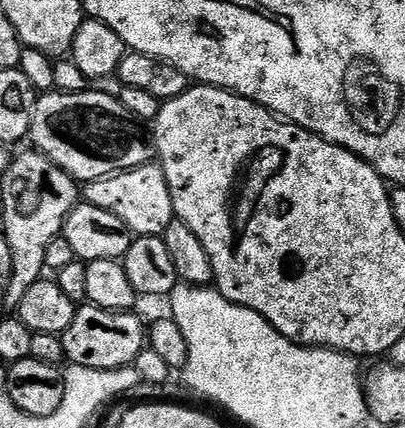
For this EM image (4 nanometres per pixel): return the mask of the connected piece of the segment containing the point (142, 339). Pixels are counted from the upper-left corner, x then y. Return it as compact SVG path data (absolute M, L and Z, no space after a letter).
M83 304L76 309L73 324L61 336L63 339L63 357L72 366L81 368L97 368L98 370L116 370L126 366L134 366L141 353L149 342L149 330L135 312L120 312L118 310L103 310L99 306Z

